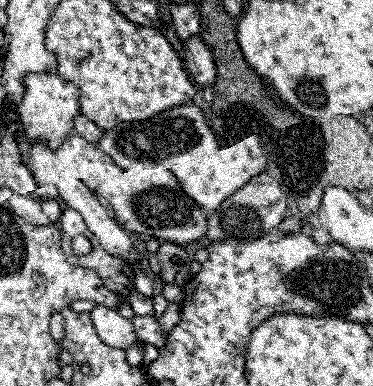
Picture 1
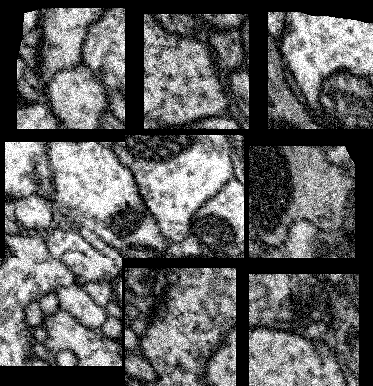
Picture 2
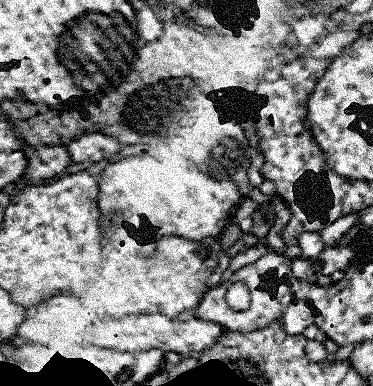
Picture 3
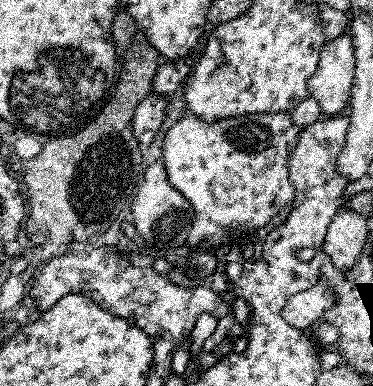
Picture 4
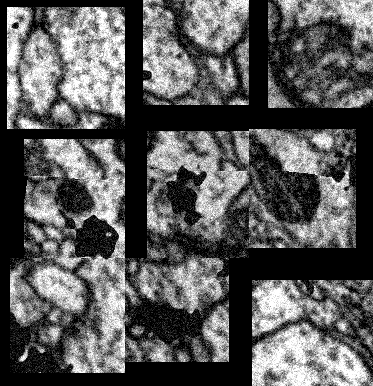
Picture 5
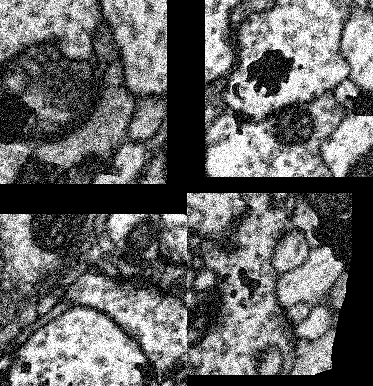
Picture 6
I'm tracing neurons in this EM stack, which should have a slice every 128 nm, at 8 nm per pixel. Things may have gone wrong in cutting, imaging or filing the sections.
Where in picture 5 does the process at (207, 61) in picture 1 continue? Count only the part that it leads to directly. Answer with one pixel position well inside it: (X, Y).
(247, 140)

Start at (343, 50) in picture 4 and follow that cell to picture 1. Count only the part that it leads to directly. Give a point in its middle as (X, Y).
(47, 113)

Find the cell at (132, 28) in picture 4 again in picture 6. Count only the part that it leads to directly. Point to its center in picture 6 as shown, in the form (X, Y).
(102, 41)

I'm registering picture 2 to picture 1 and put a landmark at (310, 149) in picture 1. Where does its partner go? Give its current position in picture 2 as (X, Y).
(272, 172)

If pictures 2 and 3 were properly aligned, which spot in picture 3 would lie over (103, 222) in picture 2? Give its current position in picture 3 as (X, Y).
(197, 272)

